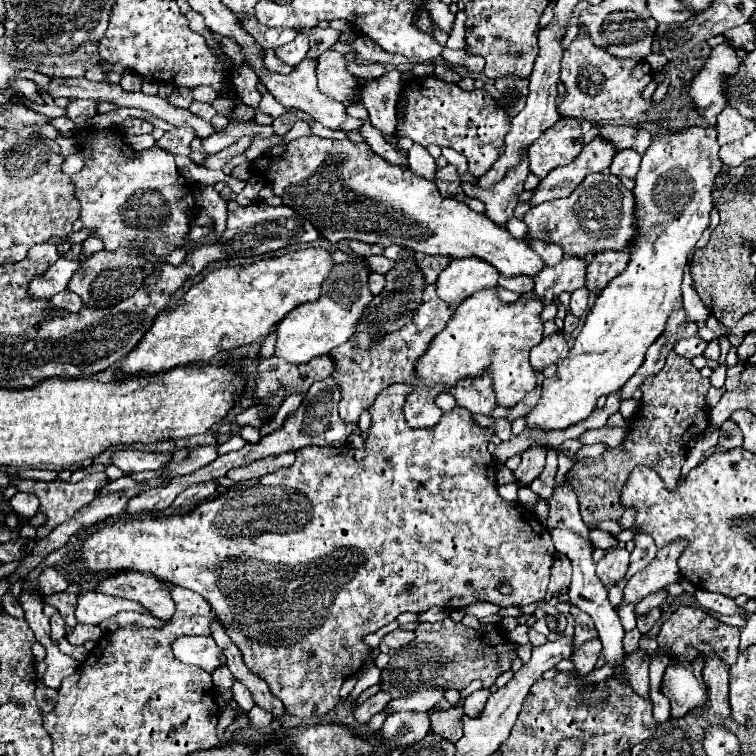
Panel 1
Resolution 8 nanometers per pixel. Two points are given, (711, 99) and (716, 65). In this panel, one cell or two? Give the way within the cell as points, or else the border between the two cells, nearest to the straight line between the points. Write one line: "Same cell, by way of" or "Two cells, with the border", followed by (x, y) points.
Same cell, by way of (711, 82)

